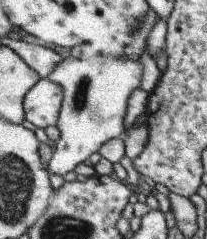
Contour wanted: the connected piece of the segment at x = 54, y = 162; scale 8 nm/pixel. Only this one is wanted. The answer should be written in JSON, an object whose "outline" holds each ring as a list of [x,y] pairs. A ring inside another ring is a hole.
{"outline":[[[121,55],[116,60],[109,60],[100,64],[101,58],[96,57],[87,60],[79,60],[73,57],[67,58],[50,72],[47,79],[60,84],[64,89],[64,99],[60,110],[60,117],[56,127],[60,130],[59,140],[53,145],[54,151],[47,164],[48,171],[63,176],[84,160],[87,160],[93,152],[98,150],[108,140],[121,137],[125,132],[125,112],[128,107],[129,95],[140,86],[142,64],[139,61],[130,60]]]}

